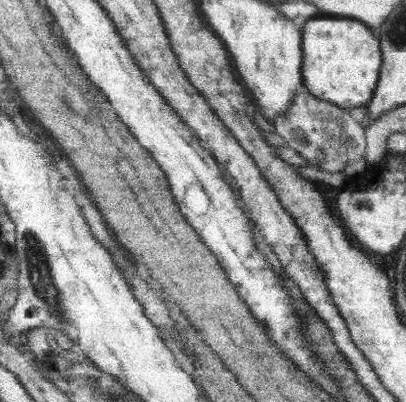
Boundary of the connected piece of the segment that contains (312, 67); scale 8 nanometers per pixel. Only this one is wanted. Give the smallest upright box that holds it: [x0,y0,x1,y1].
[303,16,383,110]

